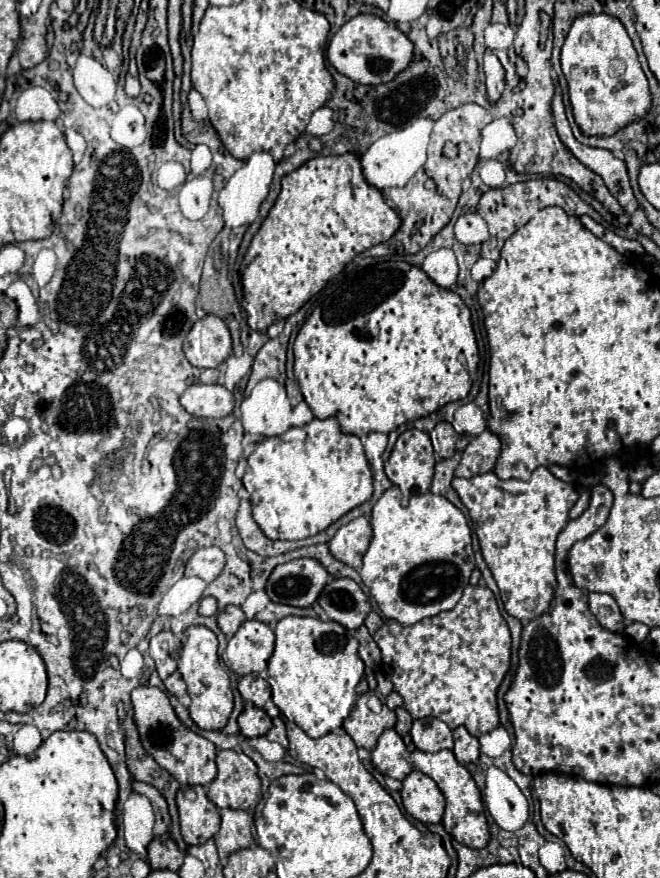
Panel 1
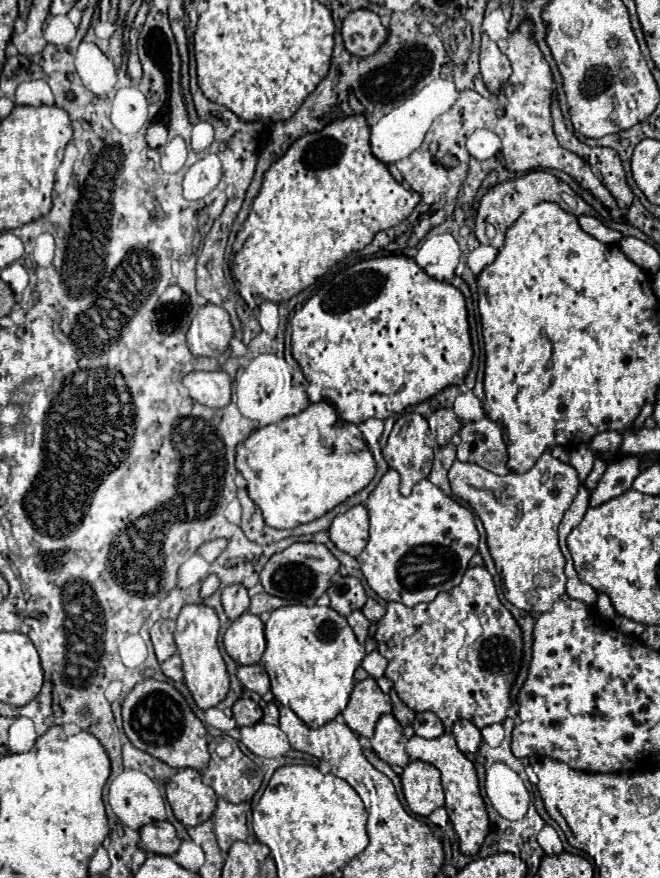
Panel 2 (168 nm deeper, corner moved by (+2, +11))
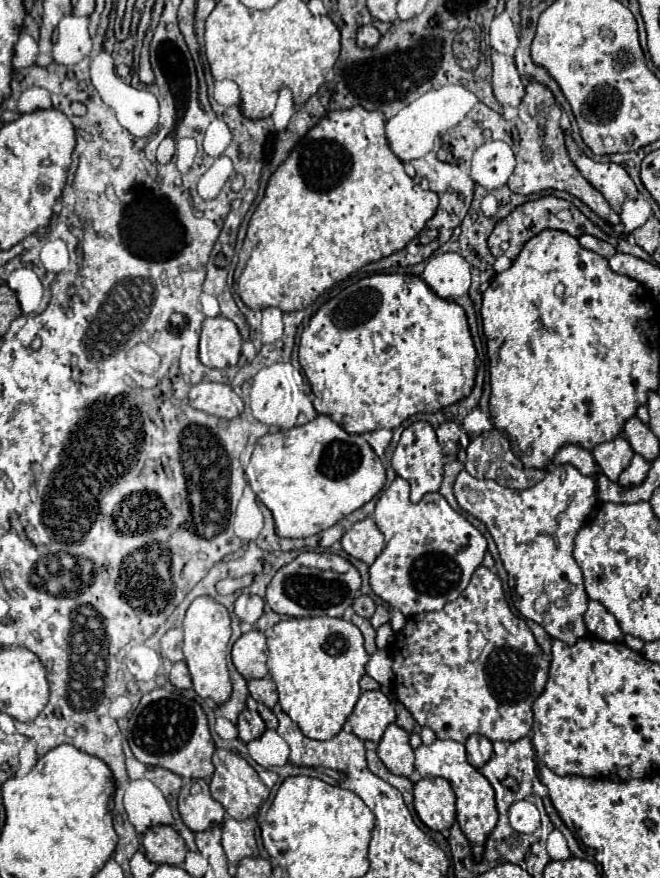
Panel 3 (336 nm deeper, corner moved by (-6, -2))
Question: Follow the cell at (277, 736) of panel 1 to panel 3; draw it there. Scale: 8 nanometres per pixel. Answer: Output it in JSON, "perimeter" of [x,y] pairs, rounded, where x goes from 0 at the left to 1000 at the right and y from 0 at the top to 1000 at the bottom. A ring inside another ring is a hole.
{"perimeter":[[[391,801],[391,812],[394,812],[394,817],[400,819],[400,823],[403,823],[406,830],[418,830],[418,828],[421,828],[421,819],[418,819],[418,814],[415,814],[403,803]]]}

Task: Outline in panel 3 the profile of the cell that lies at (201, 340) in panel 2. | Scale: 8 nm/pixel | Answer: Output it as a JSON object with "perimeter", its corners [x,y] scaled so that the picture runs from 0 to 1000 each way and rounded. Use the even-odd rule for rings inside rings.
{"perimeter":[[[330,359],[309,366],[303,382],[303,411],[312,418],[339,420],[358,416],[364,409],[364,393],[367,386],[361,372],[348,363]]]}

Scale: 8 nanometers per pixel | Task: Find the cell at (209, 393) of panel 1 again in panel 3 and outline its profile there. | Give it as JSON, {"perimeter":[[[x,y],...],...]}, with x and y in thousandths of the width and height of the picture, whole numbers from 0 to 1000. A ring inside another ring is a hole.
{"perimeter":[[[300,436],[288,443],[285,457],[294,466],[339,477],[355,477],[370,466],[367,454],[342,436]]]}

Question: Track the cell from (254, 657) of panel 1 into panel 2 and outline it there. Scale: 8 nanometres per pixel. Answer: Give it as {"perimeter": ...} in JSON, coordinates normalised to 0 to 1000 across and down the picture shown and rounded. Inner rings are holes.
{"perimeter":[[[370,697],[355,706],[339,722],[339,738],[361,759],[391,756],[403,738],[400,708],[394,702]]]}

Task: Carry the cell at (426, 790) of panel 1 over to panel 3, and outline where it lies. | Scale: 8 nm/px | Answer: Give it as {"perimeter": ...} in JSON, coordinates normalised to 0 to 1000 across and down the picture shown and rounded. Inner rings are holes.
{"perimeter":[[[670,885],[636,887],[627,894],[627,919],[642,940],[676,946],[691,935],[691,905]]]}

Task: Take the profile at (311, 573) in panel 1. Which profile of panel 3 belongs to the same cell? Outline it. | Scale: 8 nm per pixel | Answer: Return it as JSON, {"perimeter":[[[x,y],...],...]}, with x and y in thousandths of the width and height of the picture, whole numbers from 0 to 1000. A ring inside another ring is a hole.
{"perimeter":[[[461,628],[412,657],[403,671],[403,687],[412,696],[439,703],[518,703],[536,687],[545,666],[545,653],[527,637],[506,630]]]}

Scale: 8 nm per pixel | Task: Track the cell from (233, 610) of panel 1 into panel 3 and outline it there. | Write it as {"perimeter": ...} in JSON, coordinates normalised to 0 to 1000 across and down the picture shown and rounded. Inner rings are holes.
{"perimeter":[[[367,675],[358,682],[355,698],[361,700],[364,707],[388,710],[397,703],[397,698],[400,698],[400,682],[391,680],[391,678],[382,678],[382,675]]]}

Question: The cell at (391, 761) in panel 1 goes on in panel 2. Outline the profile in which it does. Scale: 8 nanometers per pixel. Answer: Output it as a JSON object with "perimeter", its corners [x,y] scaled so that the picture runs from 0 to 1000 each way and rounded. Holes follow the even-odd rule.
{"perimeter":[[[582,813],[573,825],[570,834],[561,843],[567,859],[582,866],[591,872],[615,872],[618,859],[615,859],[615,838],[609,836],[609,827],[603,820],[597,820],[594,813]]]}

